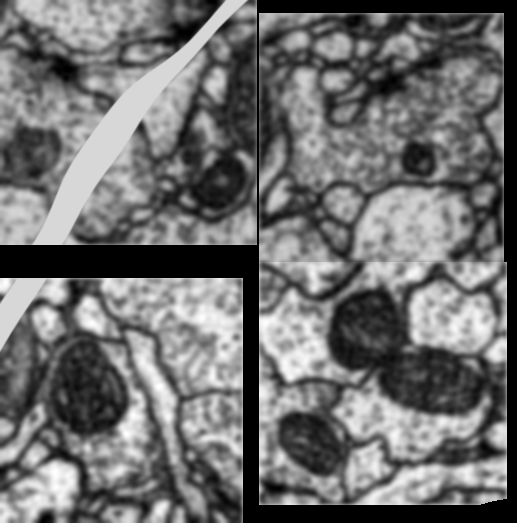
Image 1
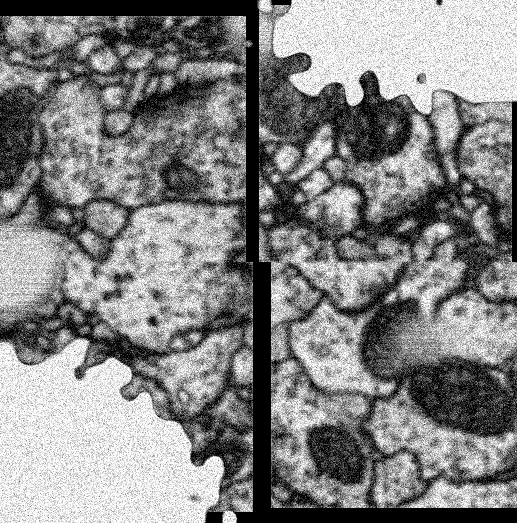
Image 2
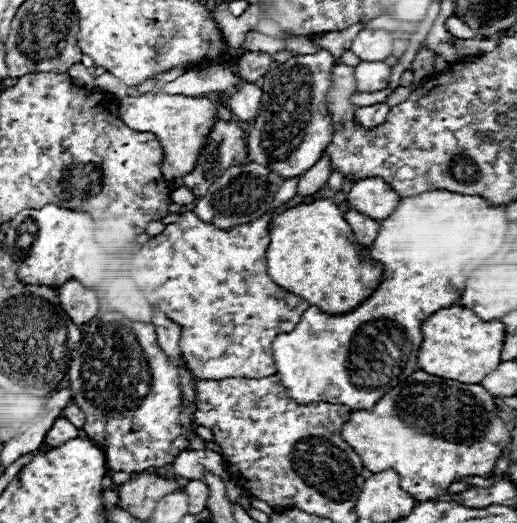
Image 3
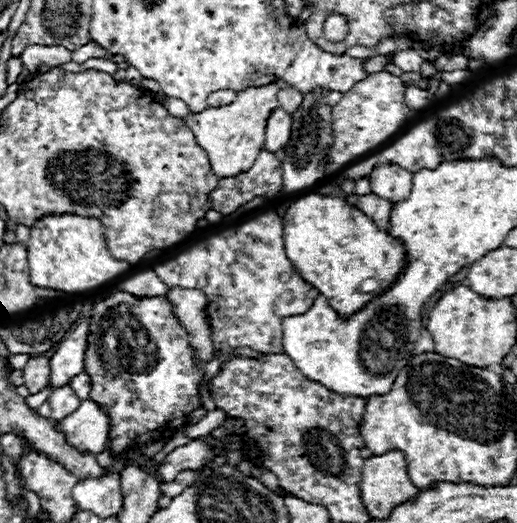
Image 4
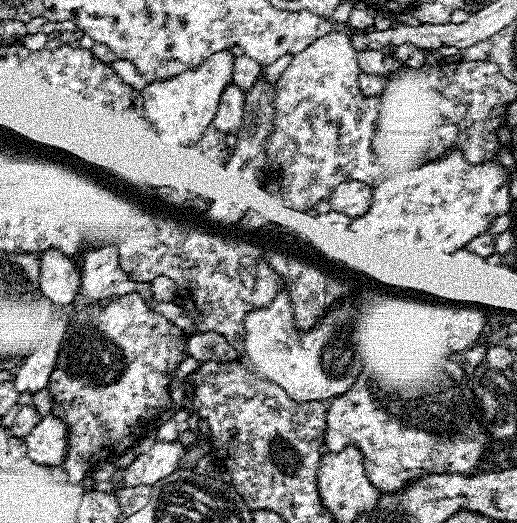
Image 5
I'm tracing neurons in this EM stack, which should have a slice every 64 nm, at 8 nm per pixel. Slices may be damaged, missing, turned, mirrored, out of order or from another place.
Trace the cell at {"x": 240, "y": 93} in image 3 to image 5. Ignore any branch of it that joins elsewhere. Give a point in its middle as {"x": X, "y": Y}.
{"x": 232, "y": 108}

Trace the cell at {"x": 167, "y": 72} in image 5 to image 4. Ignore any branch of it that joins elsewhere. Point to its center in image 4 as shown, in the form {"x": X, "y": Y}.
{"x": 218, "y": 99}

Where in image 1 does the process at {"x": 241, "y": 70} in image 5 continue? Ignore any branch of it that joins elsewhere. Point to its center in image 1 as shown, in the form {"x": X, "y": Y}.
{"x": 221, "y": 51}

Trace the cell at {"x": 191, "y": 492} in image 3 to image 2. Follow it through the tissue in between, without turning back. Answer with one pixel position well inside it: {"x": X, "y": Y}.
{"x": 445, "y": 253}

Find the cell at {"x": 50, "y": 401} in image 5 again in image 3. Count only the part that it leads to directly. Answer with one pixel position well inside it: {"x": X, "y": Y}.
{"x": 74, "y": 415}

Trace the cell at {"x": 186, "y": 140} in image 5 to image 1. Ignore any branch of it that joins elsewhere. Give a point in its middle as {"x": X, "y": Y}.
{"x": 160, "y": 106}

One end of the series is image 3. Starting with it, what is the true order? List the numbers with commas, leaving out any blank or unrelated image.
3, 1, 2, 4, 5

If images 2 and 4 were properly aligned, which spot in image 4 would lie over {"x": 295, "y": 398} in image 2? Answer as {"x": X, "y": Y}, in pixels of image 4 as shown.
{"x": 285, "y": 391}

